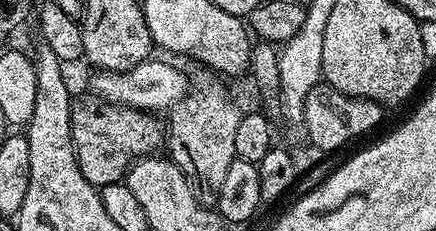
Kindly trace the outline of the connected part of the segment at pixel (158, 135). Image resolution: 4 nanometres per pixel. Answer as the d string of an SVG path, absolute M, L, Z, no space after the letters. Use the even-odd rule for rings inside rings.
M98 95L77 96L72 102L72 146L76 149L76 158L80 164L82 175L94 186L109 185L121 180L127 174L129 165L133 161L155 154L156 149L161 148L166 133L156 122L157 118L143 109L128 109L124 105L115 105L109 101L103 101Z

